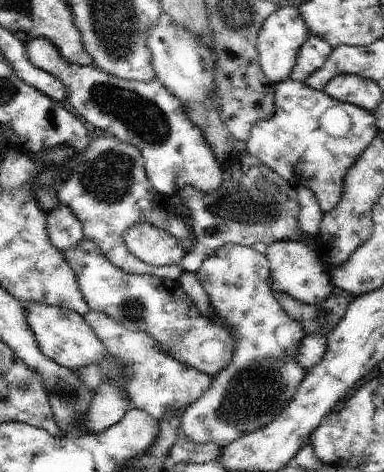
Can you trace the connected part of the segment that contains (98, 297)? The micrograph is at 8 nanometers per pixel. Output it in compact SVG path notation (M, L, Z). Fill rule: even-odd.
M86 237L74 249L64 251L63 256L74 270L90 311L112 317L124 329L152 335L160 343L162 351L166 351L172 359L191 365L209 376L214 377L230 365L235 350L234 337L226 327L202 317L195 310L194 303L184 293L179 280L164 280L152 274L126 273L108 261L100 247Z

